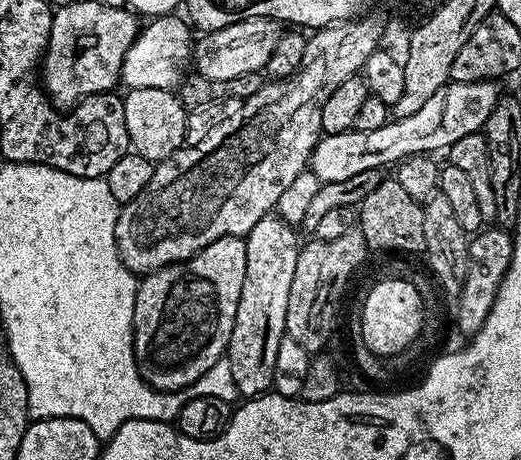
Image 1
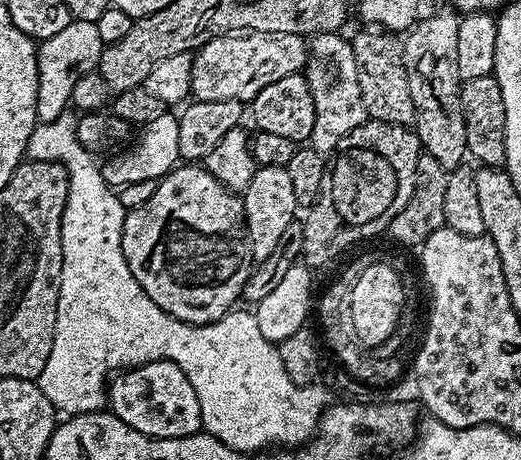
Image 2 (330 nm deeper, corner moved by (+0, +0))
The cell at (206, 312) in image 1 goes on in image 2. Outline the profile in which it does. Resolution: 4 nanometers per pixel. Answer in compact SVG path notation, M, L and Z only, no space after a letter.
M184 162L173 168L157 183L147 202L125 215L122 254L130 266L130 274L138 278L138 286L142 286L147 296L158 302L166 314L187 324L213 324L233 311L240 291L242 296L254 271L244 226L243 199L196 162Z

